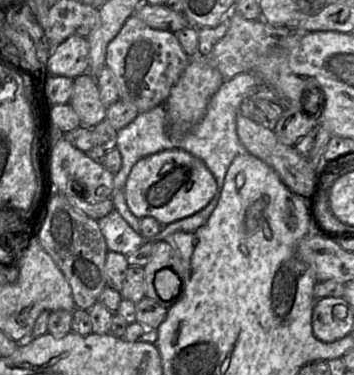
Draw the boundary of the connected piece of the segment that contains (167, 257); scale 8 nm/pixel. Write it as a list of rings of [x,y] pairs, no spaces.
[[[170,240],[154,242],[152,258],[143,268],[145,279],[145,297],[150,298],[160,306],[169,309],[180,299],[183,290],[178,296],[173,297],[171,300],[165,301],[160,298],[155,290],[154,278],[156,273],[164,268],[177,272],[179,276],[181,275],[180,258],[172,242]]]

